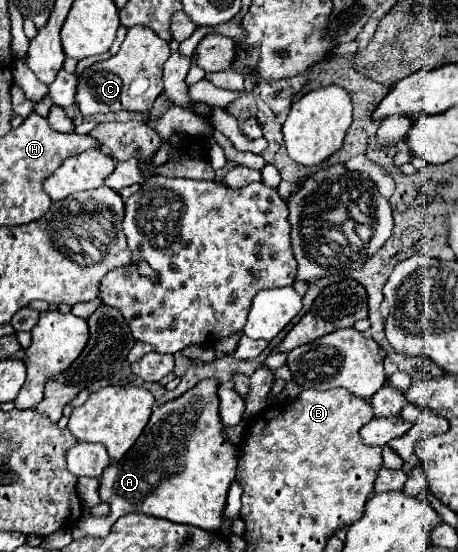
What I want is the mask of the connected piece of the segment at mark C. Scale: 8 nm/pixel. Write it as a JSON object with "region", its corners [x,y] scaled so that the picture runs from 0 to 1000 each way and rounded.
{"region":[[[286,49],[255,100],[234,111],[203,114],[168,139],[164,190],[181,212],[207,205],[255,205],[255,201],[308,201],[325,205],[338,179],[356,165],[356,114],[369,103],[369,78],[321,49]]]}

